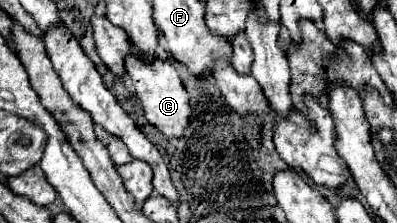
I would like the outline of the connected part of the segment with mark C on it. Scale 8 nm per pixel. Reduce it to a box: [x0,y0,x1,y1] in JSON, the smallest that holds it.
[125,55,191,137]

